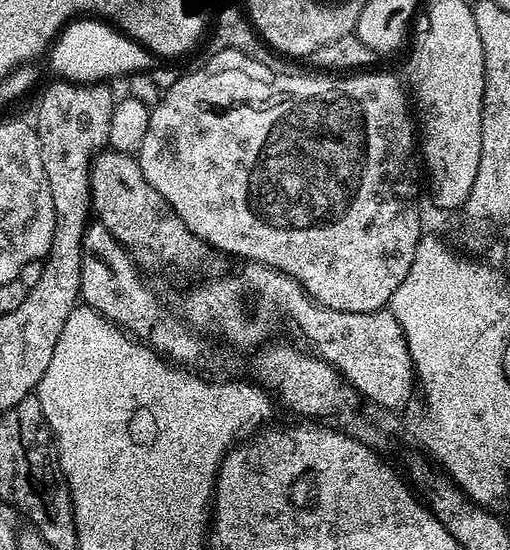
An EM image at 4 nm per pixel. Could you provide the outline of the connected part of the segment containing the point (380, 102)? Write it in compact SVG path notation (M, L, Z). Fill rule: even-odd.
M367 69L362 73L347 73L342 77L336 77L331 73L319 73L315 75L305 75L305 73L295 73L295 81L287 81L287 85L291 83L293 93L283 91L283 75L278 75L277 93L269 95L267 99L255 99L255 101L233 101L231 103L231 75L227 75L227 91L223 91L223 95L227 95L227 103L207 103L207 95L199 95L199 103L195 103L195 111L183 111L183 103L187 103L187 95L191 95L191 99L195 99L195 87L199 87L199 83L195 83L195 74L191 70L180 74L179 80L172 87L166 88L162 92L163 95L159 99L156 107L150 108L151 125L145 129L145 137L141 141L141 145L137 148L137 158L141 165L141 173L145 173L145 181L149 181L149 185L153 185L153 189L157 189L157 193L161 193L161 197L165 197L165 201L169 201L169 205L177 213L177 217L181 217L181 221L185 221L185 225L199 239L203 240L208 248L216 247L219 251L224 251L227 255L236 255L239 261L250 261L260 263L266 267L277 269L281 273L285 273L289 277L299 282L310 299L320 303L323 307L329 309L337 309L341 313L373 313L374 311L382 311L390 304L393 293L397 293L397 285L401 285L401 281L405 281L405 276L409 274L409 265L413 265L413 253L417 253L417 245L425 234L423 228L423 215L419 212L419 183L421 187L421 167L417 162L417 127L413 122L413 111L409 106L409 95L405 90L404 84L394 79L391 75L386 75L383 71L375 71L376 69ZM317 96L317 102L311 110L311 98Z

